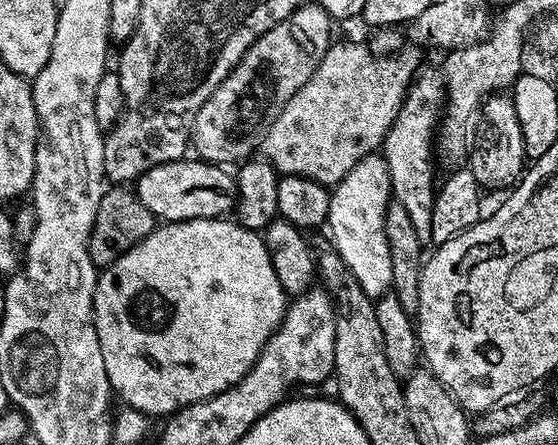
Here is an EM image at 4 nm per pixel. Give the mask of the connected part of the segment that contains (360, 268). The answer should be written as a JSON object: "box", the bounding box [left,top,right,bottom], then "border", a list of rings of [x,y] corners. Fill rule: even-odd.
{"box":[326,153,392,299],"border":[[[372,153],[365,156],[345,177],[334,184],[329,201],[329,217],[326,230],[331,230],[333,250],[349,265],[353,277],[357,277],[357,285],[365,289],[370,299],[380,299],[392,290],[391,258],[389,257],[389,241],[385,237],[385,213],[387,204],[392,202],[391,178],[389,165],[382,154]]]}

